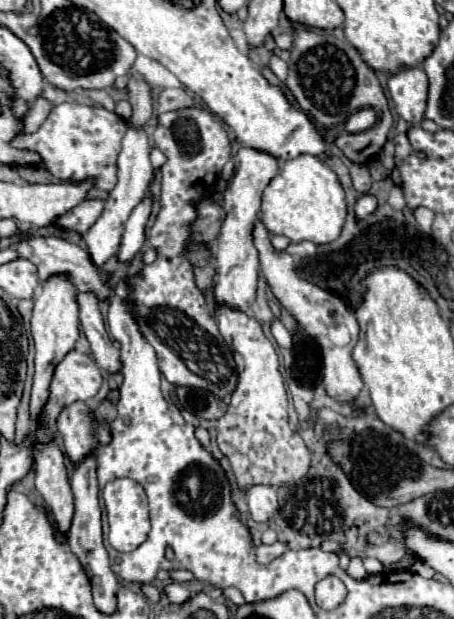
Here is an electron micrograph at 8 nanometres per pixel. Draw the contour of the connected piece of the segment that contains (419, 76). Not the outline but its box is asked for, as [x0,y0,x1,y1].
[388,67,428,125]

